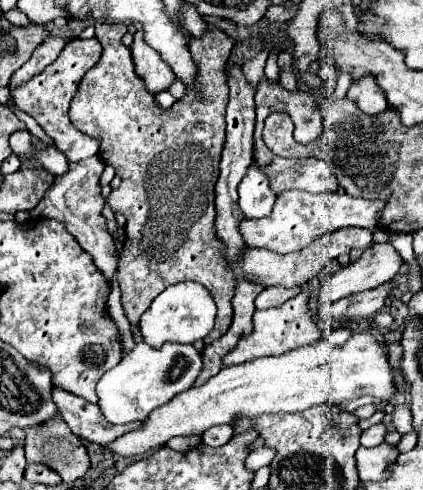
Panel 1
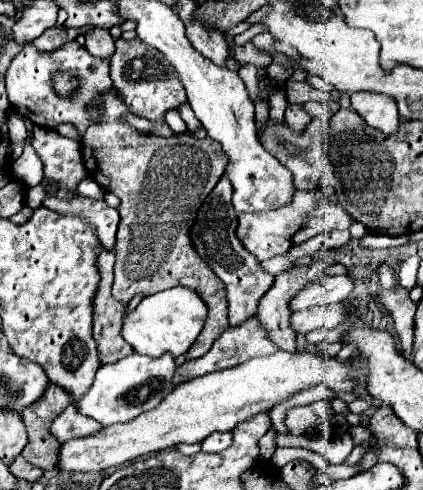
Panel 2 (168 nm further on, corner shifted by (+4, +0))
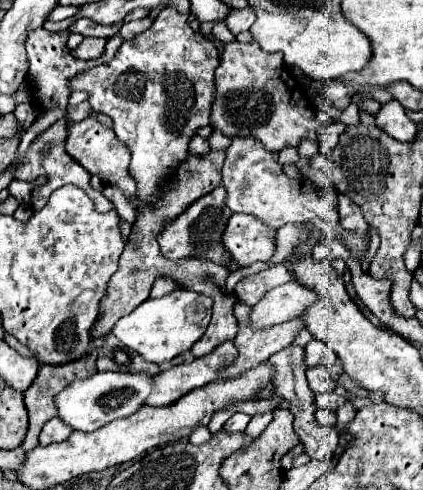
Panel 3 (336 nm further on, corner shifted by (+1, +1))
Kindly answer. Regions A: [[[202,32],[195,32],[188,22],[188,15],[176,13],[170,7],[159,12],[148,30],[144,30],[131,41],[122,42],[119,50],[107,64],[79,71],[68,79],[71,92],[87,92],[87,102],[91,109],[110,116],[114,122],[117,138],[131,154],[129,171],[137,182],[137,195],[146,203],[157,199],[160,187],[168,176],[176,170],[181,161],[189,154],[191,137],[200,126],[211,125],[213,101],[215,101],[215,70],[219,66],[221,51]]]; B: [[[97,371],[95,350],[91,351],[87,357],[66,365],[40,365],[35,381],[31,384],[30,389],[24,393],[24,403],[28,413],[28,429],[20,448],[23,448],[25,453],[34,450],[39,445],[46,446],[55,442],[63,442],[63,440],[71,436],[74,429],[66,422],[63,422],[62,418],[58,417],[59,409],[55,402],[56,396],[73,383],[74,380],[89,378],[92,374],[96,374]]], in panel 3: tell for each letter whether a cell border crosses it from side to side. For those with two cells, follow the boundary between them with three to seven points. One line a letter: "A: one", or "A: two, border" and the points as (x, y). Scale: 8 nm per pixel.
A: one
B: two, border (57, 417), (52, 417), (40, 429), (38, 436), (39, 444)

